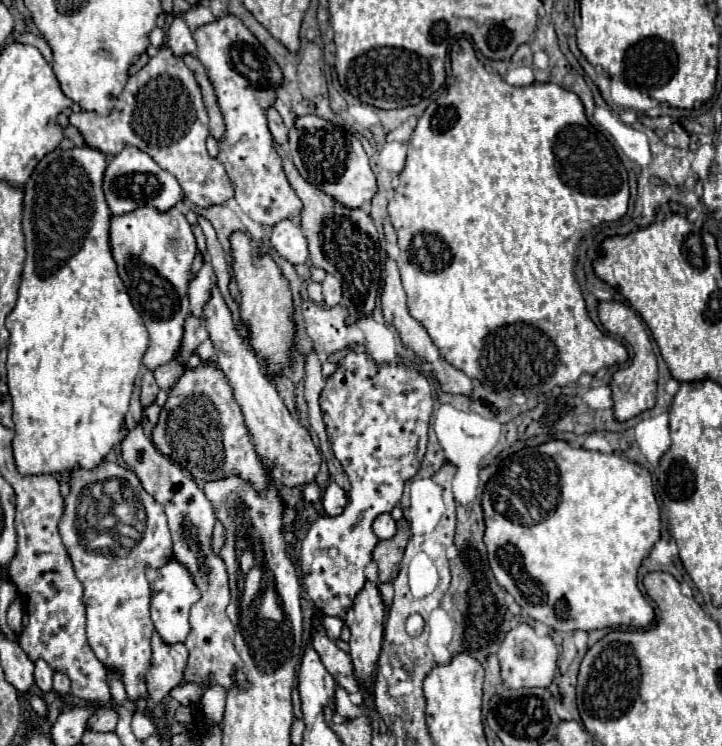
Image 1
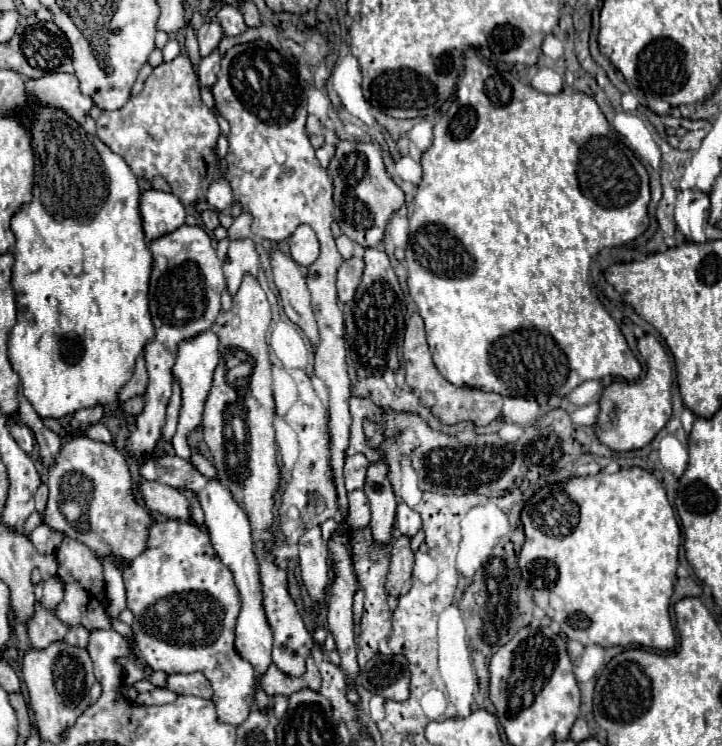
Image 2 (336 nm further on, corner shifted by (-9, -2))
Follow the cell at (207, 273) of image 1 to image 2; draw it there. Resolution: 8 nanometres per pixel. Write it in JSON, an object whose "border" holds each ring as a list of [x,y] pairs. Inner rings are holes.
{"border":[[[245,237],[245,239],[235,239],[229,243],[229,261],[223,263],[223,271],[225,271],[225,279],[227,279],[227,289],[233,295],[245,273],[251,273],[253,277],[257,277],[259,271],[259,255],[255,249],[255,239]]]}

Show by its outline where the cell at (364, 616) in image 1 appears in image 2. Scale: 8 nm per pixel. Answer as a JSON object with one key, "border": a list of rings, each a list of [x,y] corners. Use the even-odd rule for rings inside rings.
{"border":[[[379,459],[369,467],[365,481],[365,493],[371,505],[369,527],[373,529],[373,537],[379,543],[391,541],[391,529],[395,525],[395,509],[397,509],[397,497],[393,493],[391,481],[387,479],[387,471],[389,471],[387,463]]]}

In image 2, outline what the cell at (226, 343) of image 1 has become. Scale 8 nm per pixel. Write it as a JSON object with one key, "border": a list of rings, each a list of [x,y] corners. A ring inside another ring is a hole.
{"border":[[[363,453],[347,457],[347,461],[345,461],[345,485],[347,485],[349,493],[355,489],[363,489],[367,467],[369,467],[369,461],[365,459]]]}

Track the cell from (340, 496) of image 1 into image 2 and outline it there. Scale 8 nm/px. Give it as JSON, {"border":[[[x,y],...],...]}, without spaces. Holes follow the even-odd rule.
{"border":[[[355,489],[349,493],[349,527],[353,531],[365,529],[369,525],[369,501],[363,489]]]}

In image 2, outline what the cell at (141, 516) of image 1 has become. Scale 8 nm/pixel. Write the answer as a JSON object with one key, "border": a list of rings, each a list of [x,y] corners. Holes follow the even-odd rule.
{"border":[[[73,437],[65,441],[55,463],[49,467],[47,485],[49,501],[45,523],[51,529],[63,531],[67,533],[67,537],[85,543],[101,559],[107,553],[113,553],[119,559],[121,567],[125,565],[125,561],[137,557],[145,549],[151,515],[133,495],[127,459],[113,445],[99,443],[87,437]]]}

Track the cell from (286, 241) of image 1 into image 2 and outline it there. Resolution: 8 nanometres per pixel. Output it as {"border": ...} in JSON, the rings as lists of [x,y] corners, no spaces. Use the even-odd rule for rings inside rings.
{"border":[[[299,225],[289,239],[291,257],[299,265],[311,265],[319,257],[319,241],[309,225]]]}

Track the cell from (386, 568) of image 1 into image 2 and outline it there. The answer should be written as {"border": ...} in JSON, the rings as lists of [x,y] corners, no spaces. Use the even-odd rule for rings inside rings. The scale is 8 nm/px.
{"border":[[[401,535],[393,539],[391,551],[391,567],[387,573],[387,593],[393,597],[401,597],[411,587],[411,571],[413,571],[413,551],[409,547],[411,539]]]}

